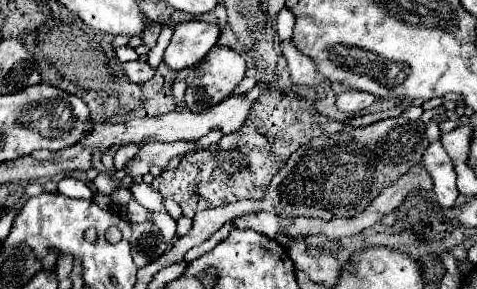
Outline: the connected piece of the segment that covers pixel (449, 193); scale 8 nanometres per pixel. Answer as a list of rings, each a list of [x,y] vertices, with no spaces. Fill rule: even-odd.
[[[430,142],[430,146],[424,150],[422,166],[428,170],[428,174],[434,180],[434,194],[436,202],[442,210],[448,210],[454,206],[458,198],[456,190],[456,172],[452,168],[452,160],[446,154],[444,146],[440,142]]]

